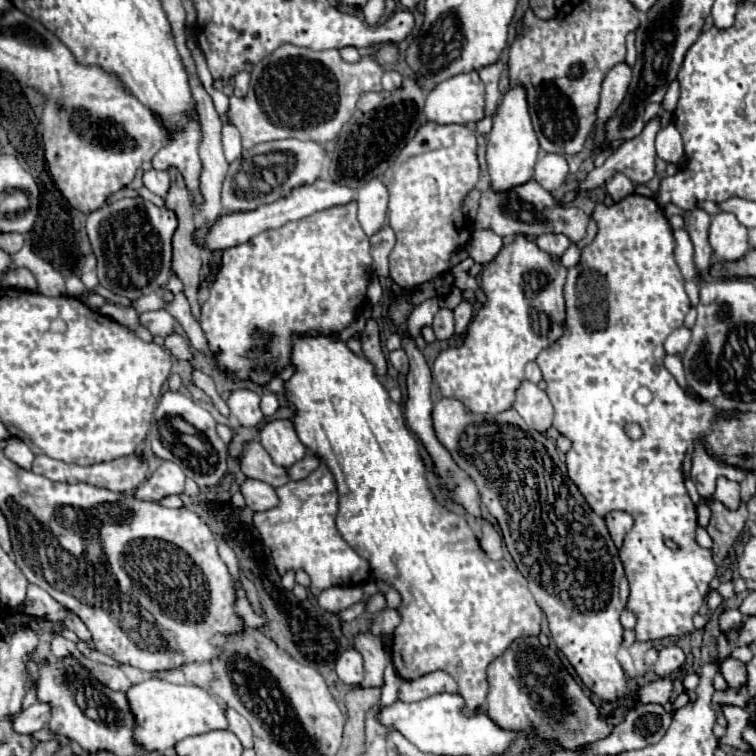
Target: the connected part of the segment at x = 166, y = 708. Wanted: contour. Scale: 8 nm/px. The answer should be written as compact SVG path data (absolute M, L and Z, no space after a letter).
M148 678L132 686L126 696L136 718L136 740L142 744L142 752L146 754L154 750L170 750L188 736L228 728L228 720L220 702L216 702L208 690L198 686L178 686L158 678Z

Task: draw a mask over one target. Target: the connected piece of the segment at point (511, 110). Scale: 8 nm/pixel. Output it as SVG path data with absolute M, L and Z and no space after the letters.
M516 84L510 86L508 92L502 96L500 104L496 106L494 114L494 124L490 134L486 136L488 140L488 174L492 180L492 188L498 192L504 192L506 188L514 188L518 184L524 184L534 176L534 164L538 158L538 138L534 134L530 114L528 114L528 102L526 102L526 90L524 86Z

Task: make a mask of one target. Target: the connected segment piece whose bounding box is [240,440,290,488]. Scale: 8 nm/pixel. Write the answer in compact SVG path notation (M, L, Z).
M250 442L246 444L244 448L244 456L242 456L242 472L248 476L248 478L256 478L256 480L262 480L274 488L278 486L284 486L290 482L288 478L288 470L282 468L282 466L276 466L270 458L270 454L262 448L260 442Z

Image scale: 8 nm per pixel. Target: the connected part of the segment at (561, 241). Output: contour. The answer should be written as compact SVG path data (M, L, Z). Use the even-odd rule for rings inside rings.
M542 234L536 238L536 244L544 250L544 252L550 252L554 256L562 256L566 252L566 248L570 246L570 240L564 236L564 234Z

